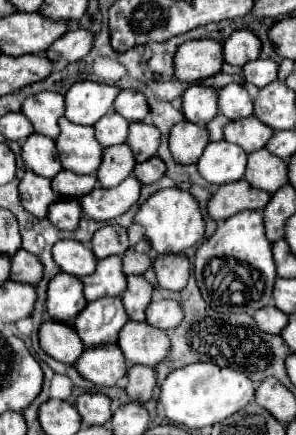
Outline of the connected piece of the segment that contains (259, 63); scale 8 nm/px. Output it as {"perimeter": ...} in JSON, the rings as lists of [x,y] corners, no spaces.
{"perimeter":[[[258,58],[258,60],[248,62],[246,66],[242,66],[242,74],[244,74],[246,82],[250,82],[258,88],[264,88],[278,78],[278,64],[274,60]]]}

